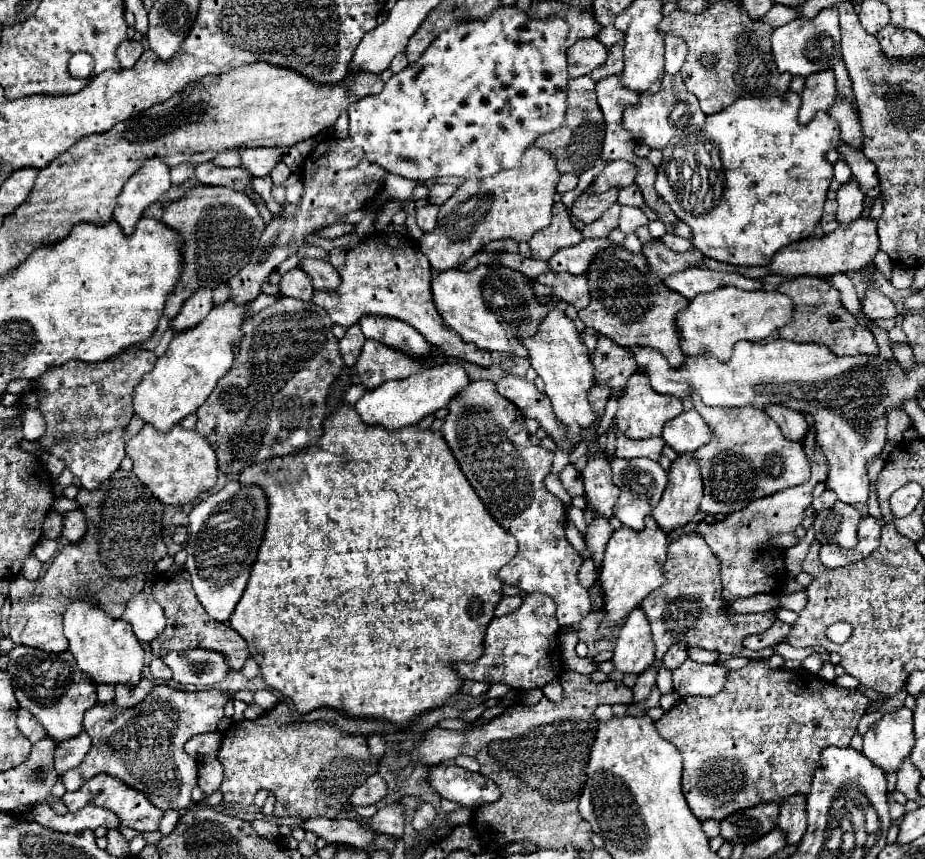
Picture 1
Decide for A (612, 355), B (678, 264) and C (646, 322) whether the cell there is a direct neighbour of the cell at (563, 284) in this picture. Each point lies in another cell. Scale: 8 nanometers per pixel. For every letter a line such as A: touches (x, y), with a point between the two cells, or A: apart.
A: apart
B: apart
C: touches (589, 292)

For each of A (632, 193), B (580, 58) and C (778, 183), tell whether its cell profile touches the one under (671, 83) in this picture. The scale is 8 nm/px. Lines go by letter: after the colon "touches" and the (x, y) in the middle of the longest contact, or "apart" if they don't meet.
A: apart
B: apart
C: touches (685, 132)

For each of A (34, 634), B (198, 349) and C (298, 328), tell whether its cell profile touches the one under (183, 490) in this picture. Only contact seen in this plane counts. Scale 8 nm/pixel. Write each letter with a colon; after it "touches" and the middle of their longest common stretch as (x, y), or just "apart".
A: touches (146, 488)
B: touches (161, 431)
C: touches (211, 446)

